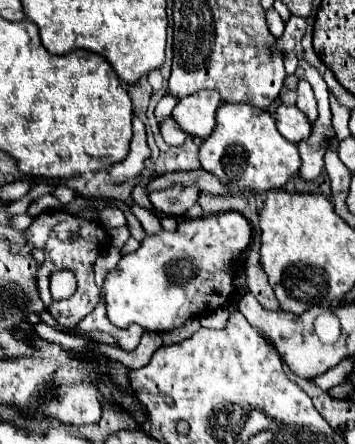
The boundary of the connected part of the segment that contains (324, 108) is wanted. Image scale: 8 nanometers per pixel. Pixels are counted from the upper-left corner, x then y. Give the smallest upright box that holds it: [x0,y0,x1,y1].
[296,47,334,181]

